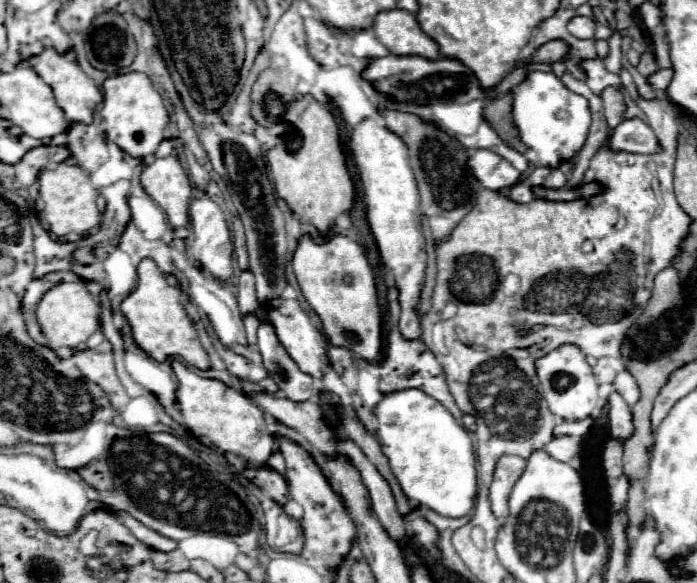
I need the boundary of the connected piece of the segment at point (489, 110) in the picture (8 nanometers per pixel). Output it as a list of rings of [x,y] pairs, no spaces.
[[[506,93],[504,97],[492,99],[484,109],[484,119],[490,123],[490,127],[504,139],[510,147],[514,147],[520,153],[526,153],[526,145],[518,137],[518,129],[512,121],[512,95]]]

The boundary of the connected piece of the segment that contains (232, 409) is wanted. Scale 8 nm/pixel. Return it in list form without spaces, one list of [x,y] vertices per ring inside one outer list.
[[[172,359],[172,371],[178,377],[176,405],[180,407],[184,425],[194,435],[206,435],[212,443],[222,445],[222,451],[230,451],[234,455],[244,457],[248,461],[248,467],[266,465],[266,461],[272,453],[272,447],[274,447],[274,437],[268,433],[264,415],[252,403],[252,399],[248,395],[244,395],[242,391],[236,391],[236,389],[224,385],[218,379],[206,379],[206,377],[192,373],[178,359]]]

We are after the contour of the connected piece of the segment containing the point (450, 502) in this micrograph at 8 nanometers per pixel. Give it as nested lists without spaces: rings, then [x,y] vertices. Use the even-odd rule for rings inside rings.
[[[420,389],[384,395],[376,407],[376,419],[382,451],[404,495],[446,517],[468,515],[476,497],[476,457],[468,431]]]

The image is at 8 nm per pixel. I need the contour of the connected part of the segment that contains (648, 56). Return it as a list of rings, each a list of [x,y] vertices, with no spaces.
[[[646,51],[642,57],[640,57],[640,63],[638,63],[638,67],[636,67],[644,77],[648,77],[648,75],[652,75],[652,73],[656,73],[660,67],[658,67],[658,61],[656,61],[656,57],[650,53],[650,51]]]

